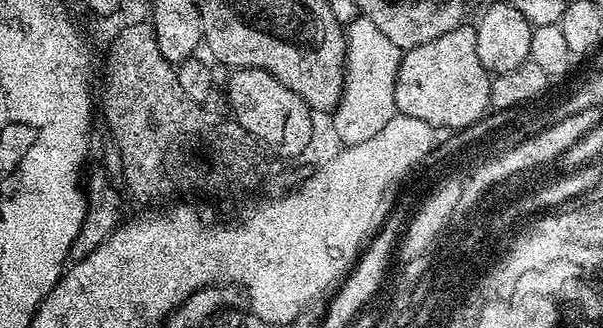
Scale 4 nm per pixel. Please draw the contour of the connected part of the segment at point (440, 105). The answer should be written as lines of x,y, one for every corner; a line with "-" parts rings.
463,24
403,53
396,72
394,108
439,131
459,131
480,121
490,110
490,79
484,64
480,64
480,56
476,56
474,26

